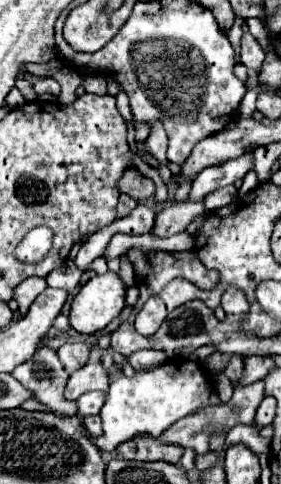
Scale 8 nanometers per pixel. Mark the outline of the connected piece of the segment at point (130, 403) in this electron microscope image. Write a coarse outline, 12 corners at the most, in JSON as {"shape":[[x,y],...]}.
{"shape":[[192,361],[119,376],[101,410],[101,452],[159,436],[219,404]]}

